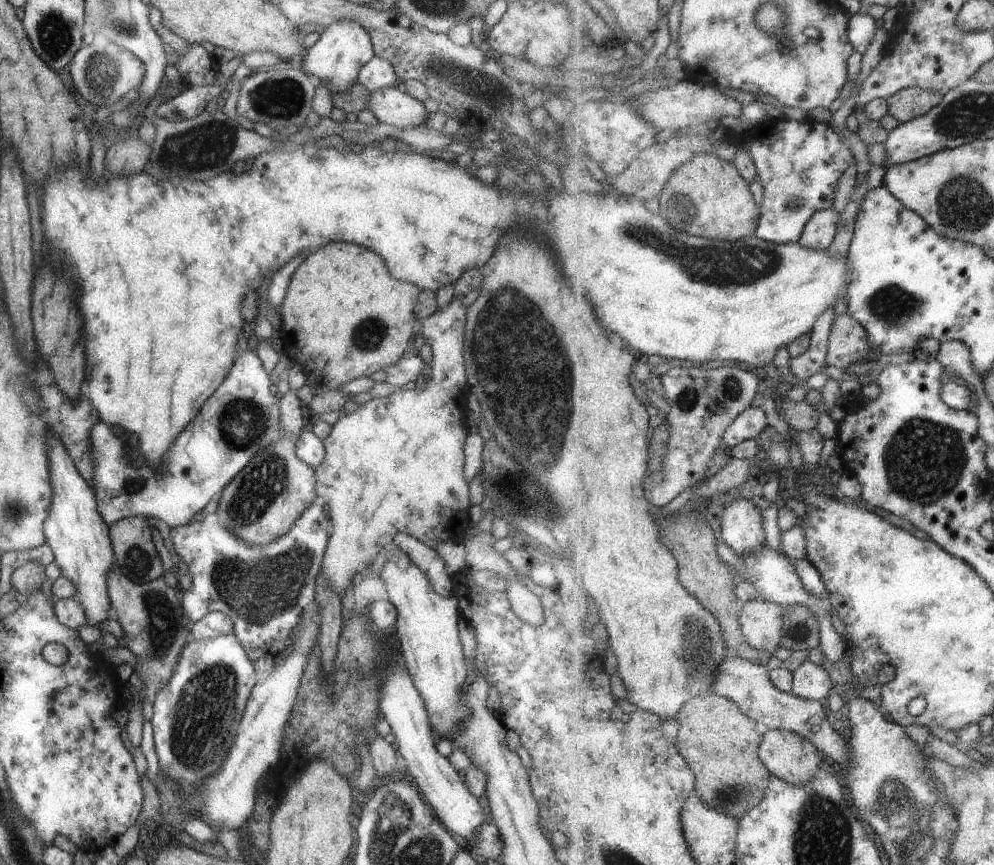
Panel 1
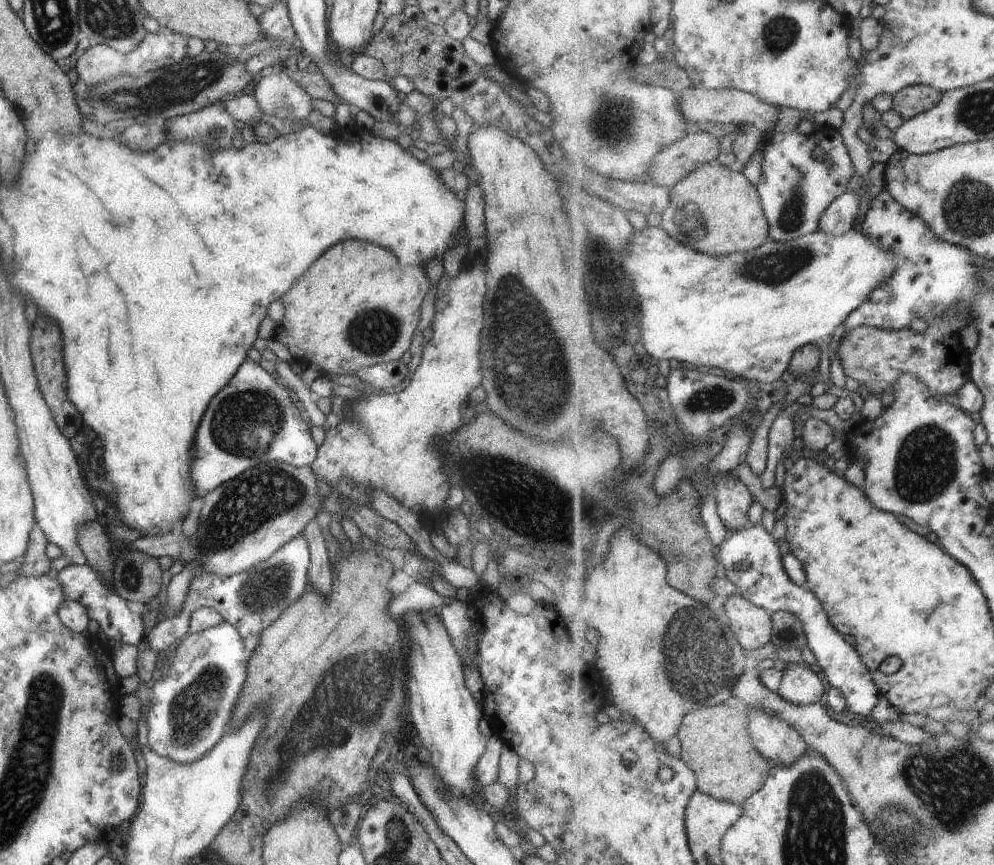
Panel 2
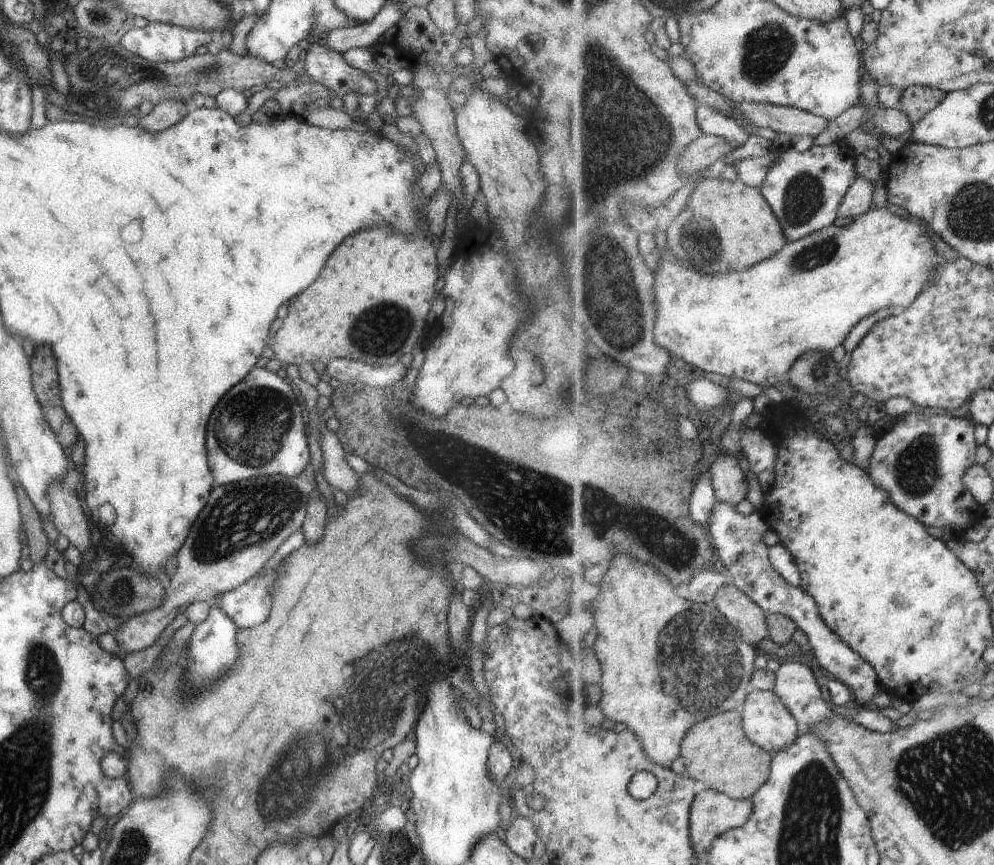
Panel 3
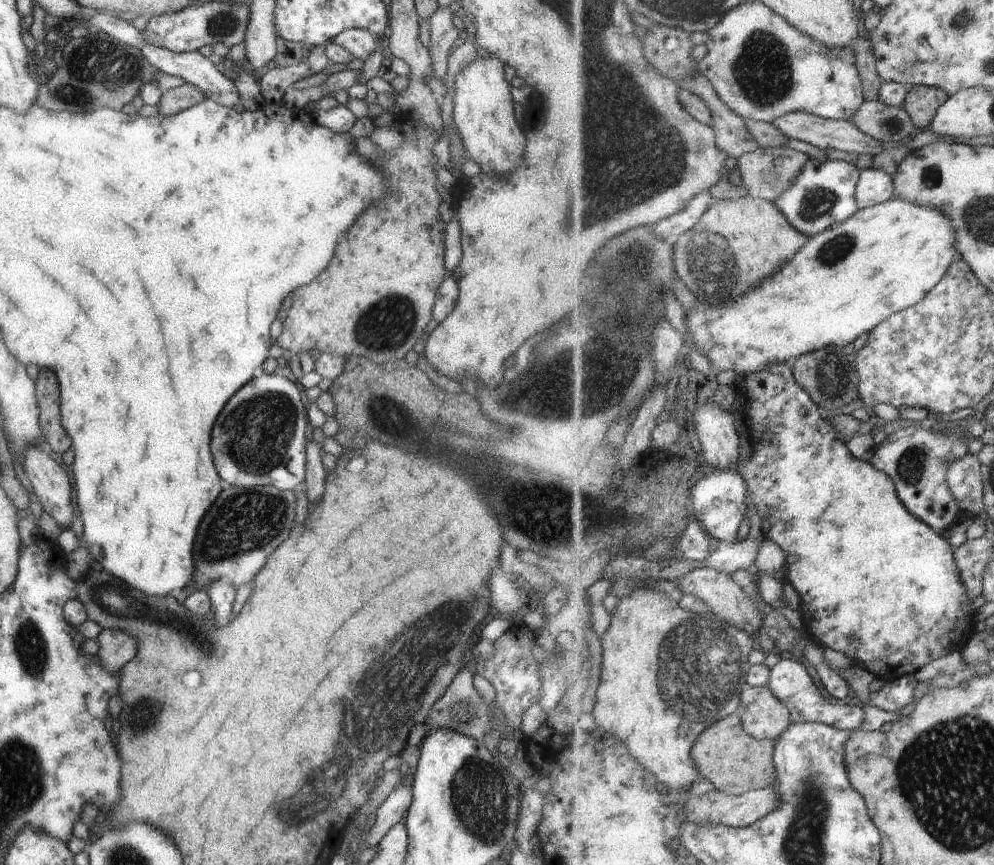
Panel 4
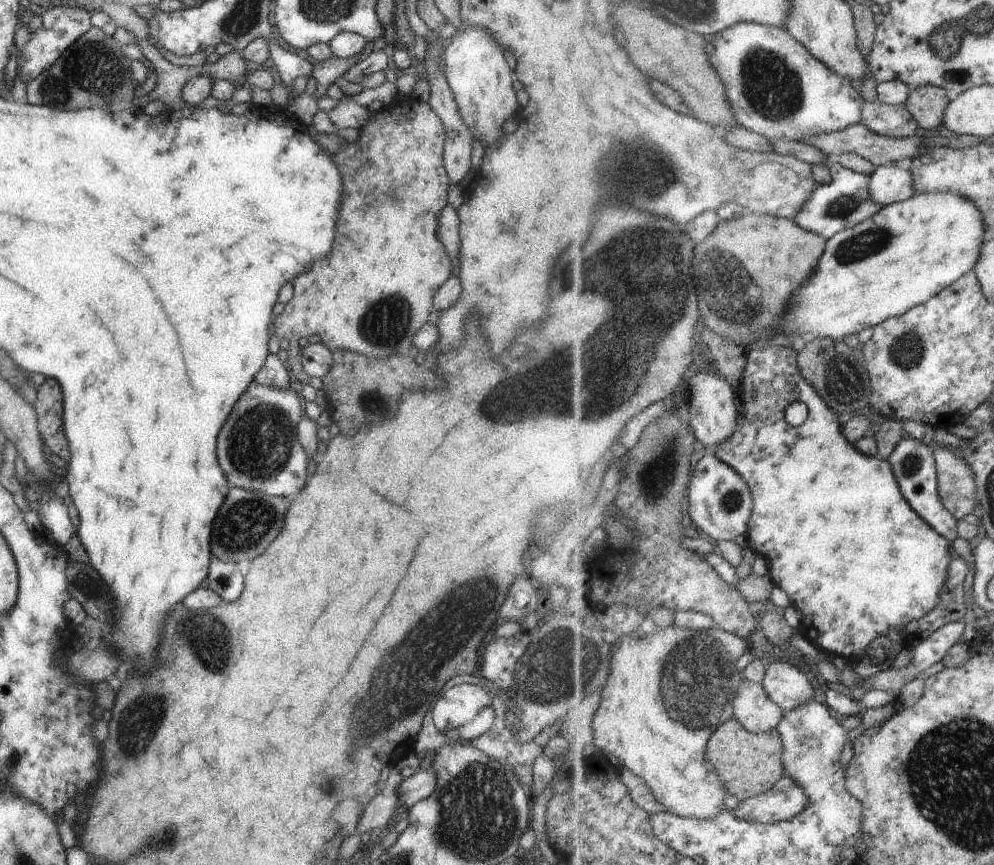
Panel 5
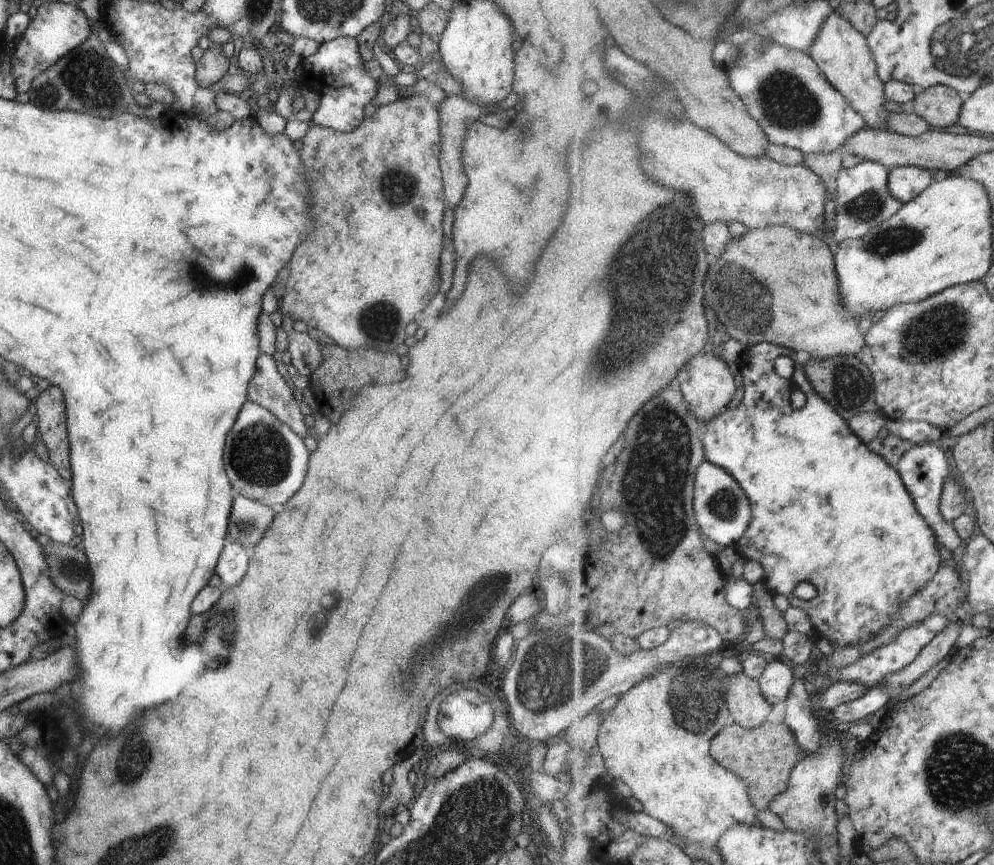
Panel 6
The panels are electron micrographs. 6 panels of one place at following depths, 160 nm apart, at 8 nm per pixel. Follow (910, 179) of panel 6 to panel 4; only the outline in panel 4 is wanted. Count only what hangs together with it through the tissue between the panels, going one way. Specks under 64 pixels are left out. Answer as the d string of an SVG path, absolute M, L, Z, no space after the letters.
M863 169L861 172L857 193L855 193L860 209L866 209L894 198L892 175L877 169Z

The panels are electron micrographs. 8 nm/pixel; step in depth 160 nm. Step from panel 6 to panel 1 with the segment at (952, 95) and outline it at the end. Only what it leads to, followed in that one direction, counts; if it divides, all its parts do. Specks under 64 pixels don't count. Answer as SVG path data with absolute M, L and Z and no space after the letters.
M910 87L888 99L889 113L901 123L907 123L934 110L943 101L944 94L935 90Z

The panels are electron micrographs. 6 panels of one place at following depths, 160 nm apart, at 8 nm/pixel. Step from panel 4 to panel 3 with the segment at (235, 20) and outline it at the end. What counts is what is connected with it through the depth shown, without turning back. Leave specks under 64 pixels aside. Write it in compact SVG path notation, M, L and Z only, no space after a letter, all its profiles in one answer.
M148 22L144 28L125 30L116 40L125 50L139 55L145 60L156 63L165 61L173 62L187 58L193 55L199 46L202 44L206 45L217 37L217 33L214 35L208 31L198 31L170 24Z

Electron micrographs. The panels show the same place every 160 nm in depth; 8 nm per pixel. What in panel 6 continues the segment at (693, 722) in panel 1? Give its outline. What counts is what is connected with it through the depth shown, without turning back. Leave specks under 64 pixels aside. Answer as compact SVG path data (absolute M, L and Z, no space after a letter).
M733 723L726 727L712 742L711 755L723 767L738 775L750 787L755 808L764 811L775 798L789 790L791 774L794 773L804 753L787 724L764 723L749 729Z

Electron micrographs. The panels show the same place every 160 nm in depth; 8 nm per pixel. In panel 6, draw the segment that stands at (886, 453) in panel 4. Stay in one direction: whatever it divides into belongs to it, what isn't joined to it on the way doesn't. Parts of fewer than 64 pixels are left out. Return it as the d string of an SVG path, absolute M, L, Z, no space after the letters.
M923 444L923 446L914 446L907 450L907 454L901 458L899 464L894 468L902 476L903 483L906 484L906 488L910 491L915 502L915 507L918 508L918 512L935 532L940 546L958 555L965 542L960 539L953 524L943 518L941 510L943 490L946 489L952 472L949 461L951 460L947 458L947 454L938 444Z

